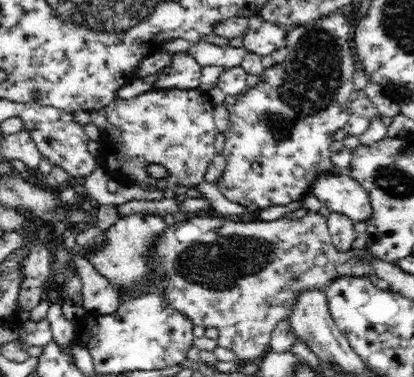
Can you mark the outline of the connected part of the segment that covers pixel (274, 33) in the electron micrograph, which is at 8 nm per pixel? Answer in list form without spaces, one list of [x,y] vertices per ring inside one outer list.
[[[261,16],[248,18],[249,27],[241,35],[242,46],[247,52],[271,55],[275,49],[286,46],[285,27],[265,21]]]

